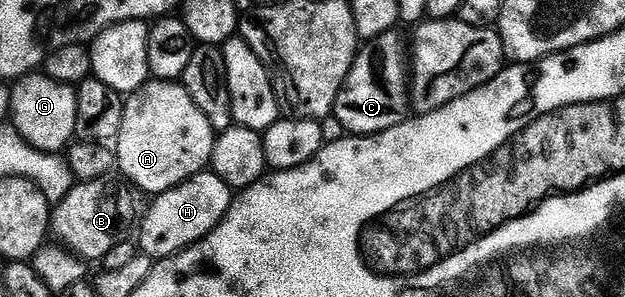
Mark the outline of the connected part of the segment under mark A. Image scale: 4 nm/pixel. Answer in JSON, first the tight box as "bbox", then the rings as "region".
{"bbox":[115,79,215,192],"region":[[[150,79],[124,101],[121,113],[123,126],[115,141],[117,166],[134,189],[166,192],[210,167],[215,133],[203,110],[191,102],[184,84]]]}

